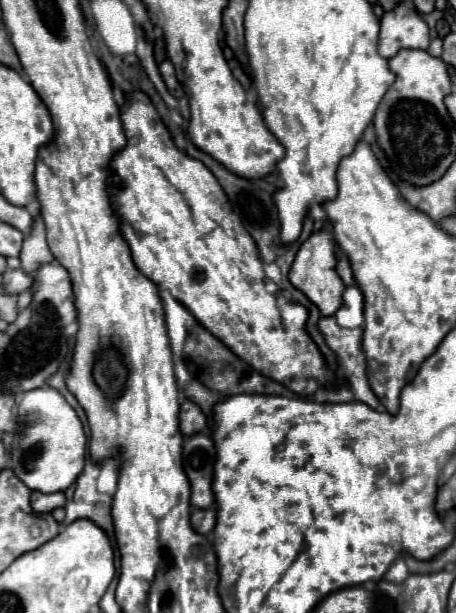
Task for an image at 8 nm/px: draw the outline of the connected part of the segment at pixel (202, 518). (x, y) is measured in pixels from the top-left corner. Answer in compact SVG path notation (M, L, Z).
M214 507L194 509L190 515L190 525L200 535L208 535L214 529L214 523L216 523L216 509Z

